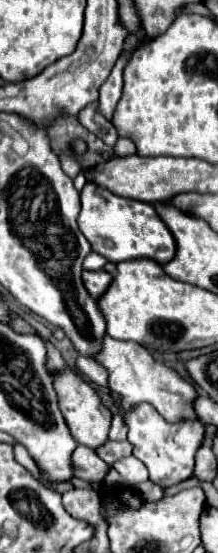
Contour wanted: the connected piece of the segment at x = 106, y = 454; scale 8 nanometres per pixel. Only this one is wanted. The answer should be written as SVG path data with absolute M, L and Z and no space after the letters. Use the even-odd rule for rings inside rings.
M126 440L126 442L108 442L108 444L104 444L102 448L98 448L96 454L98 454L108 466L112 466L114 462L118 462L118 460L122 460L122 458L126 458L126 456L132 454L132 444L130 444L128 440Z

